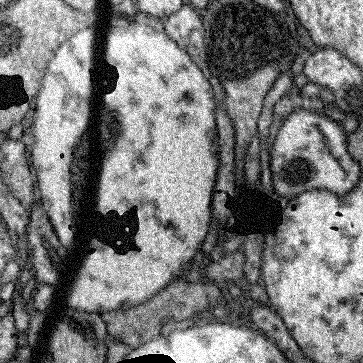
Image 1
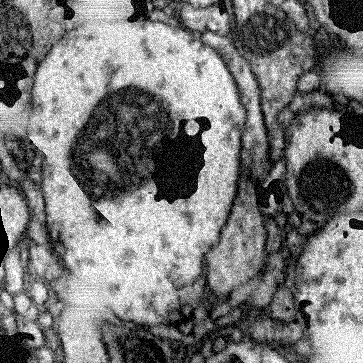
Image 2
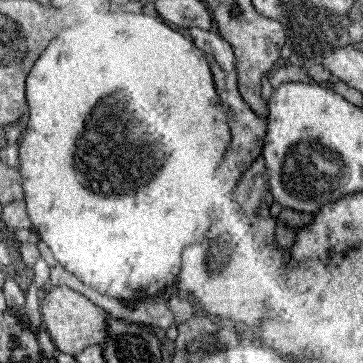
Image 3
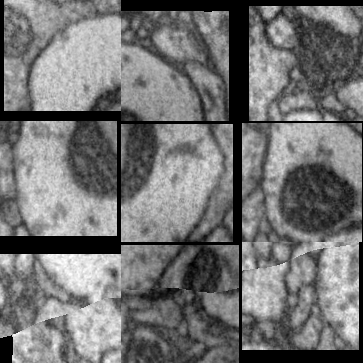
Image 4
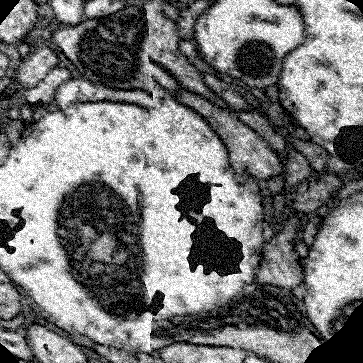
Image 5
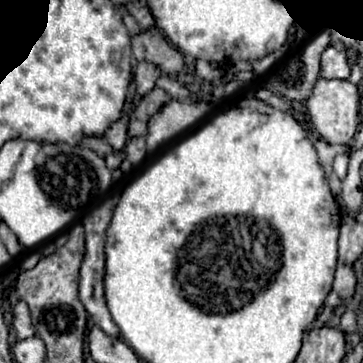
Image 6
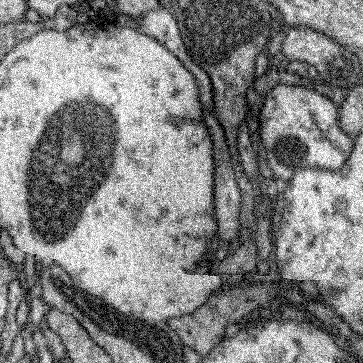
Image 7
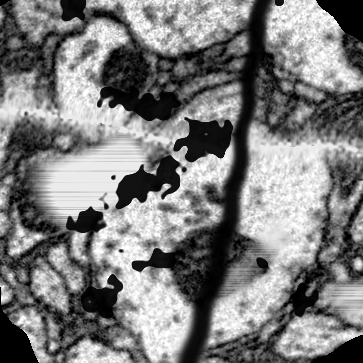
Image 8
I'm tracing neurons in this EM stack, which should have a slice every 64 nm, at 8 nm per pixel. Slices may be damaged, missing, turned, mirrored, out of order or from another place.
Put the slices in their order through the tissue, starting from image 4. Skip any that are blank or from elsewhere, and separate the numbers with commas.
4, 3, 6, 2, 8, 5, 7, 1

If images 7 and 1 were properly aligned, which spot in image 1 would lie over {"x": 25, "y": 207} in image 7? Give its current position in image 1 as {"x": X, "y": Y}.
{"x": 69, "y": 193}

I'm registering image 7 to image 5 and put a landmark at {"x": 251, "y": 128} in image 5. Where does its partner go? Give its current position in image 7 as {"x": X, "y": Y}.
{"x": 240, "y": 199}

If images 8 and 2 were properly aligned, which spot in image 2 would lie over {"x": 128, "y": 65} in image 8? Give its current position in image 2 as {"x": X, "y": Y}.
{"x": 327, "y": 192}

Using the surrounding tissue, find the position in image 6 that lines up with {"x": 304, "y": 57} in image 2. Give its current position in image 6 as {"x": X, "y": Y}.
{"x": 25, "y": 279}

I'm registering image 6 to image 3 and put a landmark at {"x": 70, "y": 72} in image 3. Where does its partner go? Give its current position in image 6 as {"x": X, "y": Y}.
{"x": 247, "y": 349}

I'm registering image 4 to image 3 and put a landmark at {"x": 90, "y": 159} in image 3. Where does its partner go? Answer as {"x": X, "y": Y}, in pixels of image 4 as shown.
{"x": 79, "y": 157}

